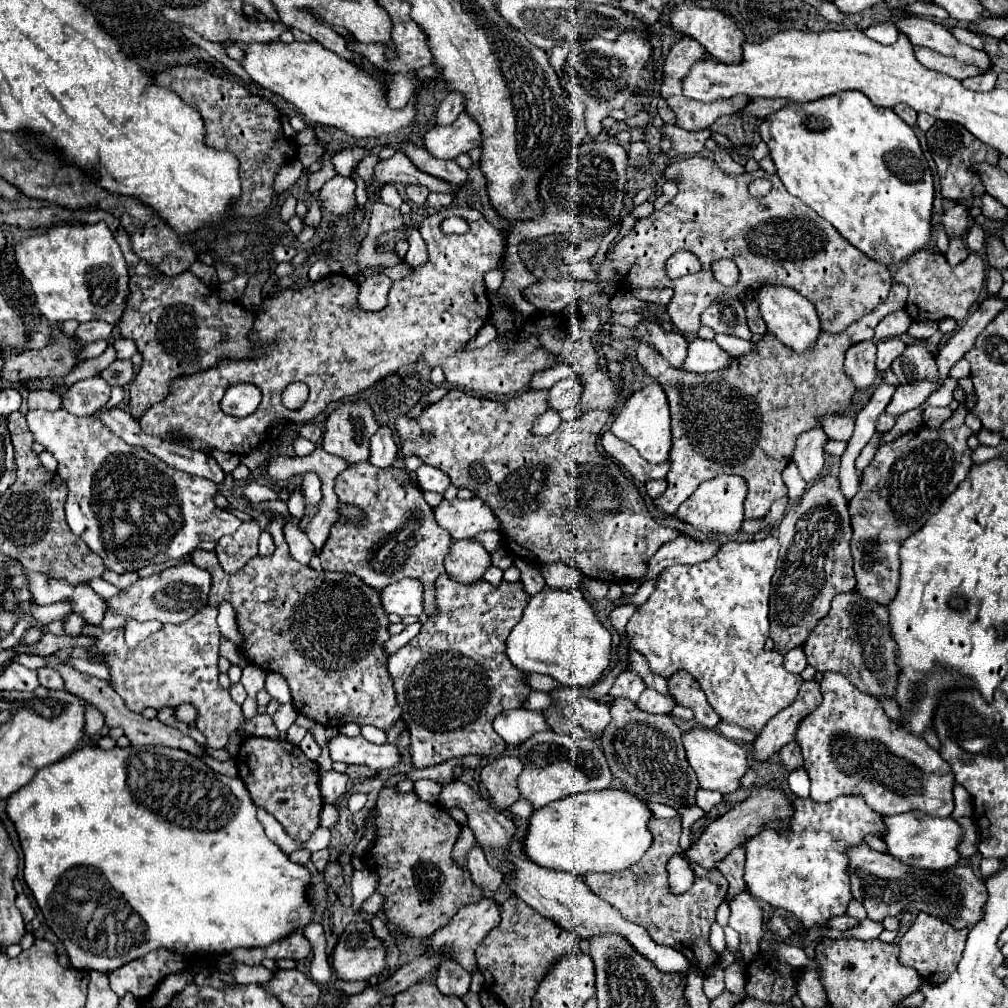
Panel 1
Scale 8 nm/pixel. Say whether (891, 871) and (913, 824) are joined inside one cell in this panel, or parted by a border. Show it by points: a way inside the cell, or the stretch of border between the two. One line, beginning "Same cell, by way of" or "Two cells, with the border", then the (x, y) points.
Two cells, with the border (888, 853), (888, 855), (897, 859), (897, 862), (904, 863), (905, 866), (923, 870), (944, 870), (948, 869), (948, 867), (955, 867), (961, 862)

